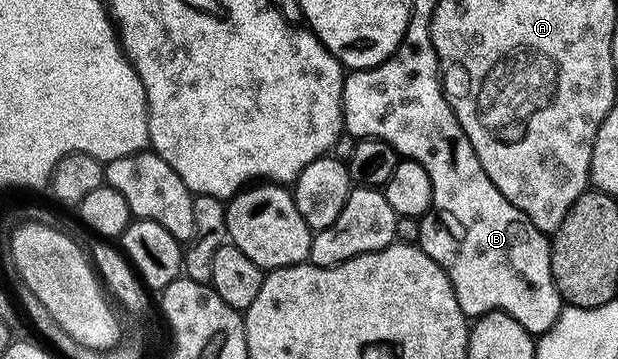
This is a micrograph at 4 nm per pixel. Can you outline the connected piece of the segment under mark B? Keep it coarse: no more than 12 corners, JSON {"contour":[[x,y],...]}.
{"contour":[[430,169],[421,249],[469,320],[559,320],[550,235],[485,174]]}

